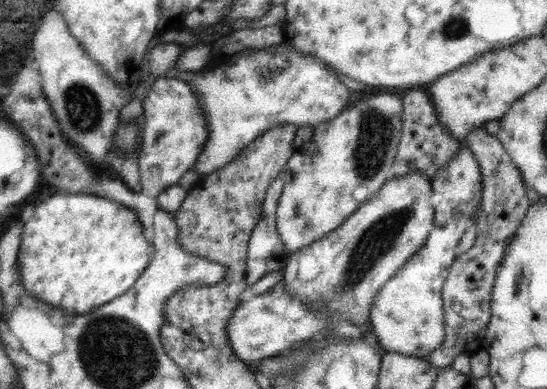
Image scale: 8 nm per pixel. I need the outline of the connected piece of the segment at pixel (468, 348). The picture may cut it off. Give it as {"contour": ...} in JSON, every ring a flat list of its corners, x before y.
{"contour":[[482,127,472,129,465,138,467,147,471,150,479,164,480,176,482,177,481,203,476,217,477,237,473,246,467,252,460,253,451,264,445,284,442,288,442,300,444,309,445,337,442,344,434,349,423,360,439,368,446,368,462,353,471,356,483,348,482,341,486,337,486,331,490,323,490,299,495,284,494,279,500,262,506,251,506,239,516,233,516,229,527,215,531,202,525,193,525,185,522,175,517,166,512,162,511,156,505,152,503,145,495,135,487,133]]}

